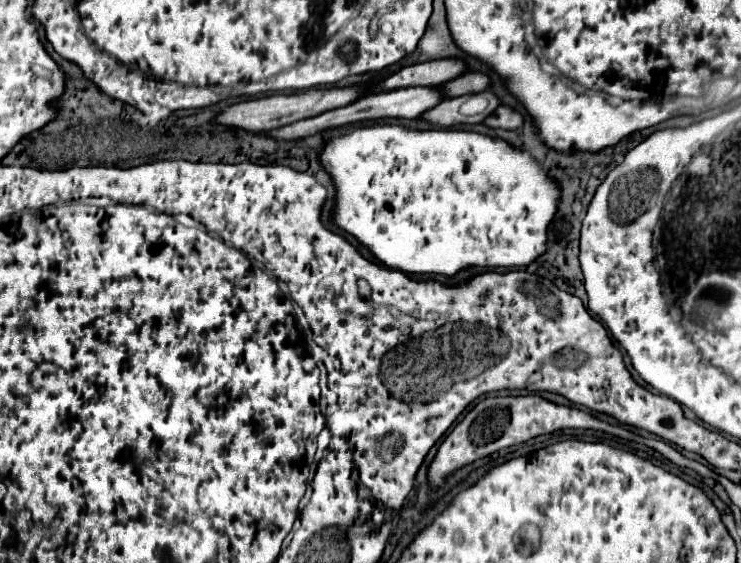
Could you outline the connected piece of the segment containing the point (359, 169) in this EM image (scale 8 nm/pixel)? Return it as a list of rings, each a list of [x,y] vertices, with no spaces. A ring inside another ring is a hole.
[[[371,124],[371,126],[361,126],[355,128],[349,134],[335,136],[329,142],[325,142],[319,162],[323,170],[329,174],[333,186],[335,186],[335,206],[331,214],[331,222],[345,230],[347,234],[355,236],[383,266],[401,270],[405,274],[441,274],[441,276],[455,276],[457,272],[473,266],[489,268],[527,268],[533,264],[541,254],[547,252],[547,232],[549,224],[553,222],[557,210],[559,210],[559,200],[561,200],[561,186],[555,178],[545,174],[545,170],[539,166],[539,162],[529,156],[525,150],[511,146],[509,142],[501,138],[491,138],[485,134],[477,132],[467,132],[467,130],[411,130],[401,124]]]

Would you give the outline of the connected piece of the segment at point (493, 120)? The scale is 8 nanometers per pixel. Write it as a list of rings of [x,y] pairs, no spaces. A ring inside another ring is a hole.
[[[499,106],[499,108],[493,112],[493,116],[489,116],[489,118],[485,120],[487,126],[491,126],[491,128],[505,128],[505,130],[521,128],[523,122],[525,122],[523,116],[521,116],[517,110],[513,110],[511,106]]]

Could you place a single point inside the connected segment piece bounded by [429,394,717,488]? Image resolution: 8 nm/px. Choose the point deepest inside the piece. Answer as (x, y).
(496, 422)

